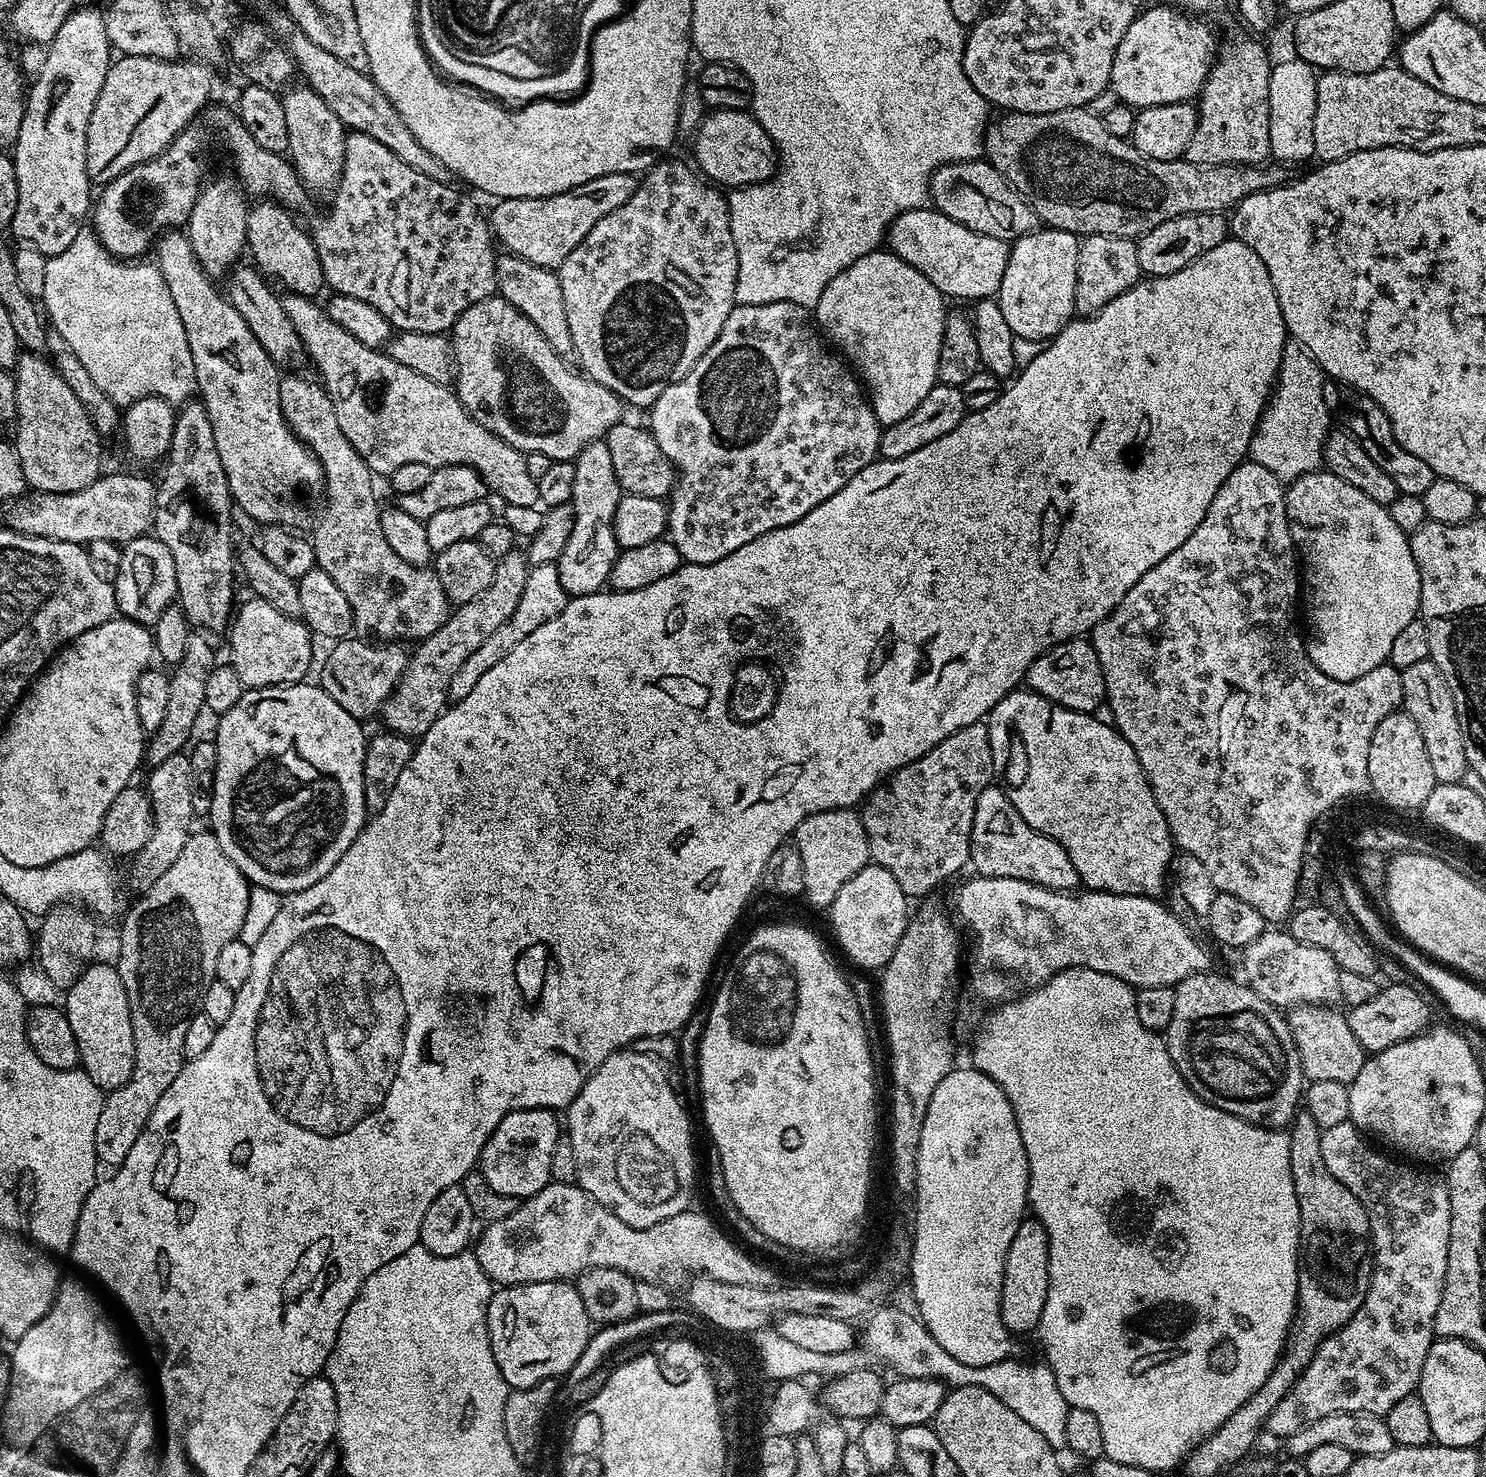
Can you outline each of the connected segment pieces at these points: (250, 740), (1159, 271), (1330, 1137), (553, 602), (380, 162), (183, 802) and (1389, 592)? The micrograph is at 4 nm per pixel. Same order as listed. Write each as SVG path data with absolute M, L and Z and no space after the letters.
M301 682L299 684L282 684L275 688L249 688L238 698L230 710L226 710L219 717L220 725L216 728L214 743L216 745L216 773L212 776L212 802L210 805L210 817L212 825L210 831L218 838L218 846L230 858L234 866L244 873L249 885L266 890L274 890L281 894L295 894L314 886L350 850L354 838L364 829L366 823L366 809L364 806L364 750L366 747L365 725L354 718L354 714L342 710L330 694L320 687L319 683Z
M1223 211L1187 212L1170 222L1154 226L1154 230L1144 232L1135 241L1138 266L1145 277L1169 276L1194 262L1206 250L1214 250L1223 240L1229 239L1230 220Z
M1349 1122L1330 1126L1320 1133L1322 1159L1330 1174L1362 1202L1370 1218L1370 1248L1374 1253L1372 1283L1360 1309L1342 1325L1333 1336L1326 1337L1318 1346L1312 1361L1304 1367L1304 1373L1294 1386L1274 1406L1268 1415L1267 1431L1287 1438L1302 1430L1326 1414L1339 1412L1369 1412L1384 1416L1398 1398L1406 1398L1417 1391L1422 1374L1422 1362L1434 1339L1432 1319L1442 1298L1442 1286L1446 1278L1446 1250L1450 1246L1450 1194L1448 1182L1443 1175L1419 1172L1408 1164L1399 1164L1383 1156L1376 1148L1367 1144L1365 1133Z
M555 564L531 565L526 580L526 590L522 590L522 598L514 614L510 614L510 618L506 618L506 622L502 622L502 626L498 626L498 630L494 630L494 634L490 634L490 638L486 638L486 642L482 642L482 646L478 646L478 650L470 654L470 658L466 658L466 662L462 662L458 674L454 674L453 680L450 681L449 701L455 702L466 698L466 694L474 690L475 684L482 679L482 674L486 674L486 670L491 670L497 662L502 662L502 658L506 658L506 654L510 654L510 650L514 650L514 646L518 646L518 642L526 638L526 634L534 634L538 626L562 614L569 599L568 591L562 586L562 578L559 577Z
M349 131L346 135L346 150L344 151L344 165L340 181L334 195L331 197L332 209L325 216L317 218L310 224L310 235L314 246L320 255L325 285L333 293L341 292L352 298L362 298L362 302L370 302L376 310L392 323L393 329L400 332L421 332L422 334L444 334L456 325L456 319L474 302L482 302L487 296L497 291L496 286L496 258L497 249L492 249L494 237L489 221L480 213L480 208L464 192L452 188L451 183L443 184L426 174L422 170L414 170L414 166L406 166L390 146L382 146L378 138L370 138L370 134Z
M176 752L170 758L166 758L166 762L155 764L151 771L152 773L148 776L148 784L146 783L146 791L152 807L152 833L135 861L138 871L148 872L149 881L166 874L170 862L174 862L174 858L178 858L178 853L181 852L182 846L186 846L194 828L192 825L192 819L194 819L192 793L194 789L190 779L192 775L191 759L184 752Z
M1317 470L1308 472L1304 476L1299 476L1297 480L1291 481L1287 485L1284 501L1286 502L1286 514L1288 515L1288 529L1292 535L1292 541L1296 543L1296 551L1299 559L1304 560L1308 565L1303 565L1302 580L1306 585L1306 596L1308 592L1308 616L1312 619L1312 637L1309 635L1306 640L1308 656L1326 674L1335 680L1353 680L1362 678L1362 674L1370 674L1378 665L1387 661L1390 654L1390 646L1394 646L1394 637L1396 637L1404 627L1406 622L1417 619L1420 610L1420 575L1418 566L1414 562L1412 545L1410 543L1409 533L1401 530L1394 523L1394 518L1390 518L1385 505L1374 502L1374 498L1366 498L1358 486L1350 486L1350 482L1342 482L1334 473L1327 470Z

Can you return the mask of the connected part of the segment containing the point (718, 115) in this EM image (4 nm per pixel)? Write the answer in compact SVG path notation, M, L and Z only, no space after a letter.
M718 108L709 111L696 129L692 142L692 152L696 155L695 167L713 185L723 186L728 190L746 188L749 184L761 184L778 171L776 144L770 134L762 130L751 111L739 108Z

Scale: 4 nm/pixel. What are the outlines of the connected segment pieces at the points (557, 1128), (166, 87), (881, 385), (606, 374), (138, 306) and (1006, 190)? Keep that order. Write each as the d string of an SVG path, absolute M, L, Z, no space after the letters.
M519 1108L494 1130L478 1161L480 1171L498 1194L527 1198L553 1183L554 1150L562 1139L562 1120L550 1108Z
M126 55L113 59L86 130L89 173L96 175L97 172L111 178L136 164L161 156L174 137L195 121L192 119L209 103L214 72L203 62L187 59L159 60Z
M877 250L858 258L854 266L842 270L842 274L838 274L838 278L834 278L834 282L822 290L822 298L818 298L814 309L815 323L829 341L832 339L848 351L847 359L858 372L860 367L863 387L876 421L882 426L902 422L902 418L906 418L906 414L910 414L910 410L914 410L914 406L918 406L918 402L922 402L922 398L926 398L926 394L930 394L937 384L946 315L944 304L946 297L918 269L888 250Z
M664 158L653 164L643 179L637 183L635 194L625 204L606 214L606 218L598 221L594 230L590 230L590 234L586 234L586 238L582 238L582 242L578 242L578 246L574 246L570 254L566 254L566 262L562 262L558 269L562 282L562 298L566 302L566 322L570 325L570 338L574 338L575 359L580 360L579 367L583 369L588 379L606 386L614 395L620 397L621 401L628 403L629 400L632 404L644 404L644 406L651 406L660 397L662 390L666 390L671 384L690 374L698 358L702 358L702 354L710 350L718 334L722 334L722 326L726 326L726 318L730 318L733 308L737 305L738 250L734 246L734 234L730 230L728 197L719 187L701 179L691 167L688 169L678 161L668 159Z
M81 230L78 238L74 238L74 242L70 242L70 246L66 250L62 250L62 254L48 257L42 308L51 327L58 334L62 334L62 338L66 338L70 350L74 350L74 354L78 354L78 362L82 362L82 366L86 366L86 370L90 370L90 378L94 378L94 382L98 382L98 386L102 386L102 390L106 390L106 394L113 397L117 405L127 406L147 396L161 396L164 400L170 401L173 406L179 406L193 399L196 392L194 358L190 354L190 342L186 342L186 330L182 326L182 318L178 316L178 306L174 306L174 298L170 296L170 290L162 278L160 269L152 262L140 263L144 262L125 262L123 259L110 255L104 249L100 239L96 237L95 231Z
M984 158L941 164L932 176L930 200L937 212L946 214L954 222L978 234L990 234L990 238L1014 242L1038 228L1038 217L1031 203L1008 183L998 168Z

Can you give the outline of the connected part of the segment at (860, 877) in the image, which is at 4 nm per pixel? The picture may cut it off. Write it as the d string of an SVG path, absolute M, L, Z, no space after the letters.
M871 862L858 870L858 874L842 886L842 890L838 890L838 898L834 898L830 909L832 932L841 950L857 964L857 969L883 970L888 967L910 923L908 904L910 897L904 893L902 886L898 886L898 878L894 878L890 870Z

